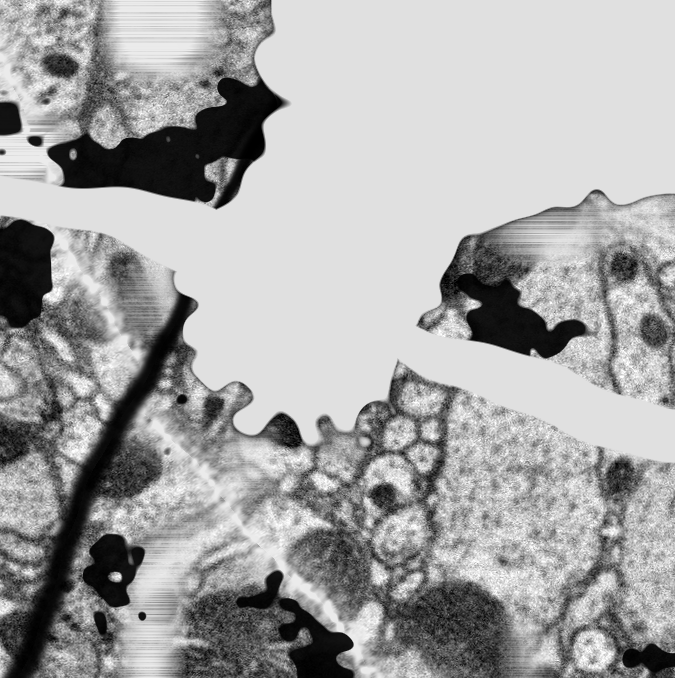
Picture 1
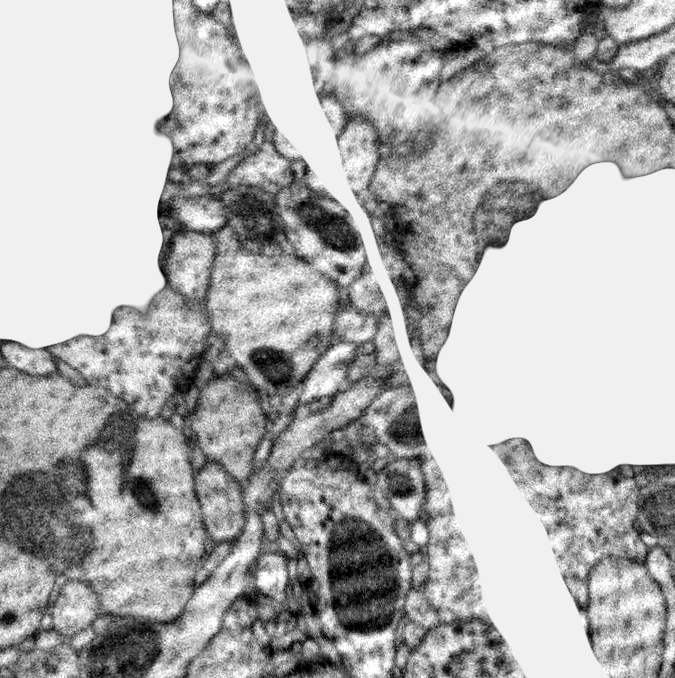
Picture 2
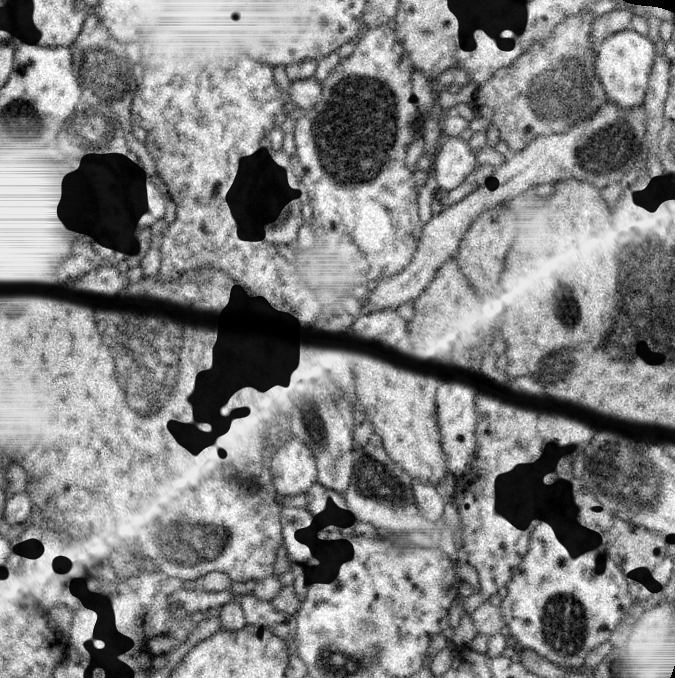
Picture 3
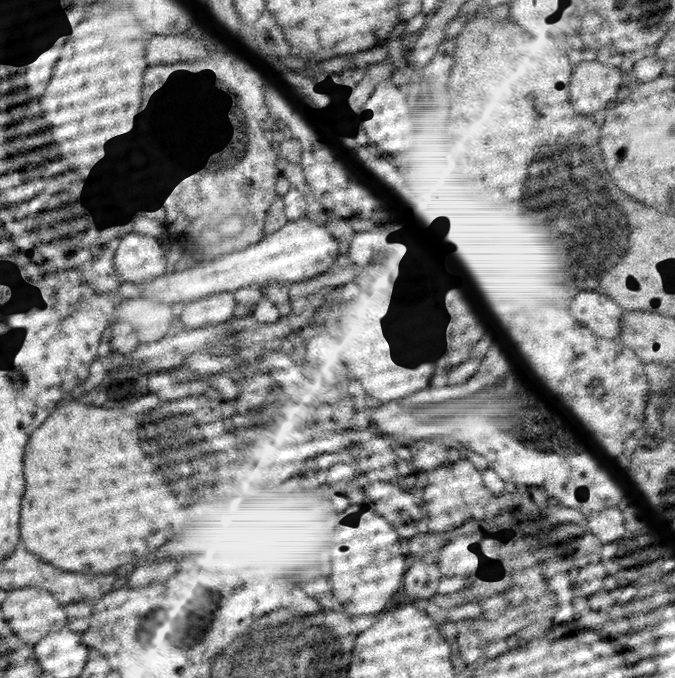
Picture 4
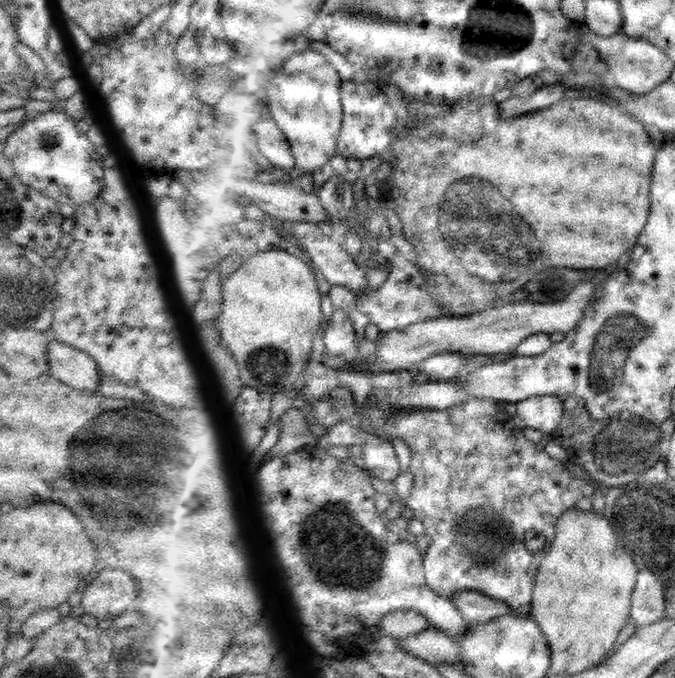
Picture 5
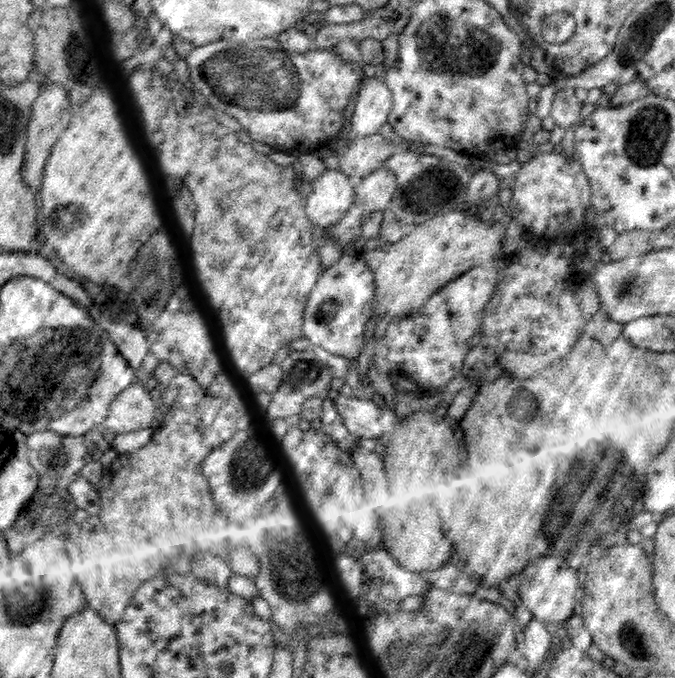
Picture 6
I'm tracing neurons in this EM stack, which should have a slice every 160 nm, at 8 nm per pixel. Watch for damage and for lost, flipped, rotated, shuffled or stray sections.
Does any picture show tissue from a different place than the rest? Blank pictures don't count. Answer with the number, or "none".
1

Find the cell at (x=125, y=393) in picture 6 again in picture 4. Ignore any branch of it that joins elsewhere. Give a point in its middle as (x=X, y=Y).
(x=137, y=259)

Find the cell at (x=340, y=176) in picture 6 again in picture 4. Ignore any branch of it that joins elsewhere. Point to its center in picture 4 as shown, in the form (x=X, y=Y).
(x=366, y=567)

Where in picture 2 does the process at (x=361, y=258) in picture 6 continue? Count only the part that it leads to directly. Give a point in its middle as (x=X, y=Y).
(x=354, y=327)

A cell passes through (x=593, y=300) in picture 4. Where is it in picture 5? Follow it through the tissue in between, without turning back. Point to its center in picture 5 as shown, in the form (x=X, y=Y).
(x=72, y=366)

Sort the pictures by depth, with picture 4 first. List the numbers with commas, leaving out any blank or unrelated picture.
4, 5, 2, 3, 6

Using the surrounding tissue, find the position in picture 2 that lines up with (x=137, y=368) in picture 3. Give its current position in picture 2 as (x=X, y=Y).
(x=526, y=211)

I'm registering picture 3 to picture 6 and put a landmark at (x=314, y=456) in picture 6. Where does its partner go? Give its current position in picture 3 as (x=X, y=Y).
(x=358, y=269)

